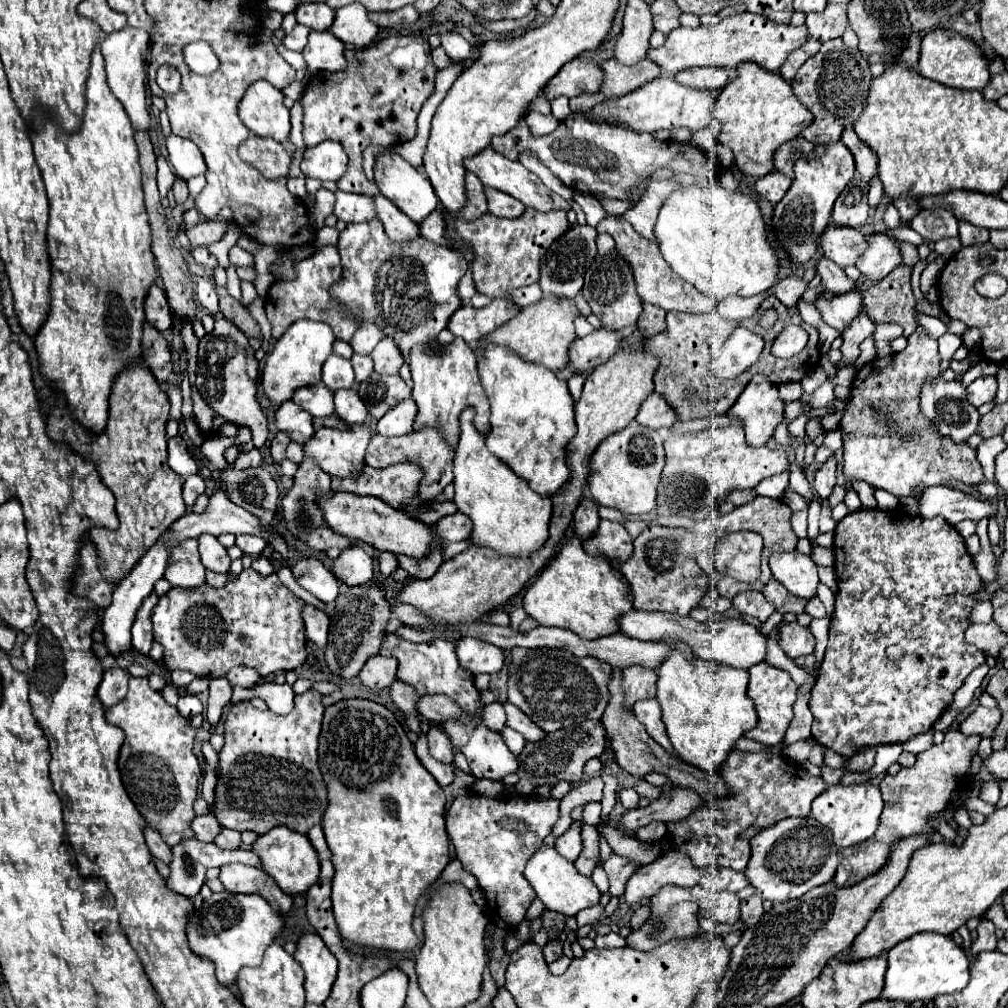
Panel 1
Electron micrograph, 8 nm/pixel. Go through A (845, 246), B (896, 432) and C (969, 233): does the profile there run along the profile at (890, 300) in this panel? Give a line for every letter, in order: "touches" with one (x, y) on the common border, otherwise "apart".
A: apart
B: touches (913, 332)
C: apart

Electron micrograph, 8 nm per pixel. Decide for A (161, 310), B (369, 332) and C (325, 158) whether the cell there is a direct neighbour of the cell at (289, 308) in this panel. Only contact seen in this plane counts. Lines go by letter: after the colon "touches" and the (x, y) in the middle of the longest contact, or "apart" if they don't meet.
A: apart
B: touches (354, 331)
C: apart

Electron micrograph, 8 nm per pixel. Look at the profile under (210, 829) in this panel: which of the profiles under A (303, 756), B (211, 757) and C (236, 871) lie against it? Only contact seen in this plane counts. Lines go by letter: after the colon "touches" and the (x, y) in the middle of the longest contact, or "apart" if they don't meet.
A: touches (216, 819)
B: apart
C: apart

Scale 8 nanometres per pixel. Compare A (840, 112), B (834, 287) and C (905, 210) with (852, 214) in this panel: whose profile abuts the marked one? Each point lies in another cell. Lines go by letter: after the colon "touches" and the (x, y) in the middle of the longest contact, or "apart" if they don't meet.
A: apart
B: apart
C: apart

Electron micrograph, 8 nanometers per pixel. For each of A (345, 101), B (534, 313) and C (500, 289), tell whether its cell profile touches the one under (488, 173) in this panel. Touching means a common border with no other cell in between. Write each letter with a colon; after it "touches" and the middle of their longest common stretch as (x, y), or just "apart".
A: apart
B: apart
C: touches (545, 211)

